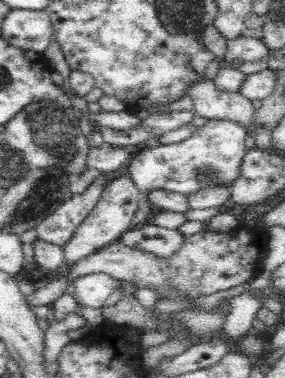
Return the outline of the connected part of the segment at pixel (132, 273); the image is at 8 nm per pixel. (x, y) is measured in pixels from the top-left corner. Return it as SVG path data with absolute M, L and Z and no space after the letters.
M237 228L221 233L200 230L185 236L182 246L167 259L128 248L117 241L73 264L69 270L70 278L76 280L86 274L102 272L119 282L125 281L152 290L171 285L179 294L187 294L187 296L208 295L227 288L238 288L240 284L252 280L254 274L262 268L263 257L266 256L268 247L266 244L256 243L253 229L251 229L252 240L248 244L238 243L237 231Z

